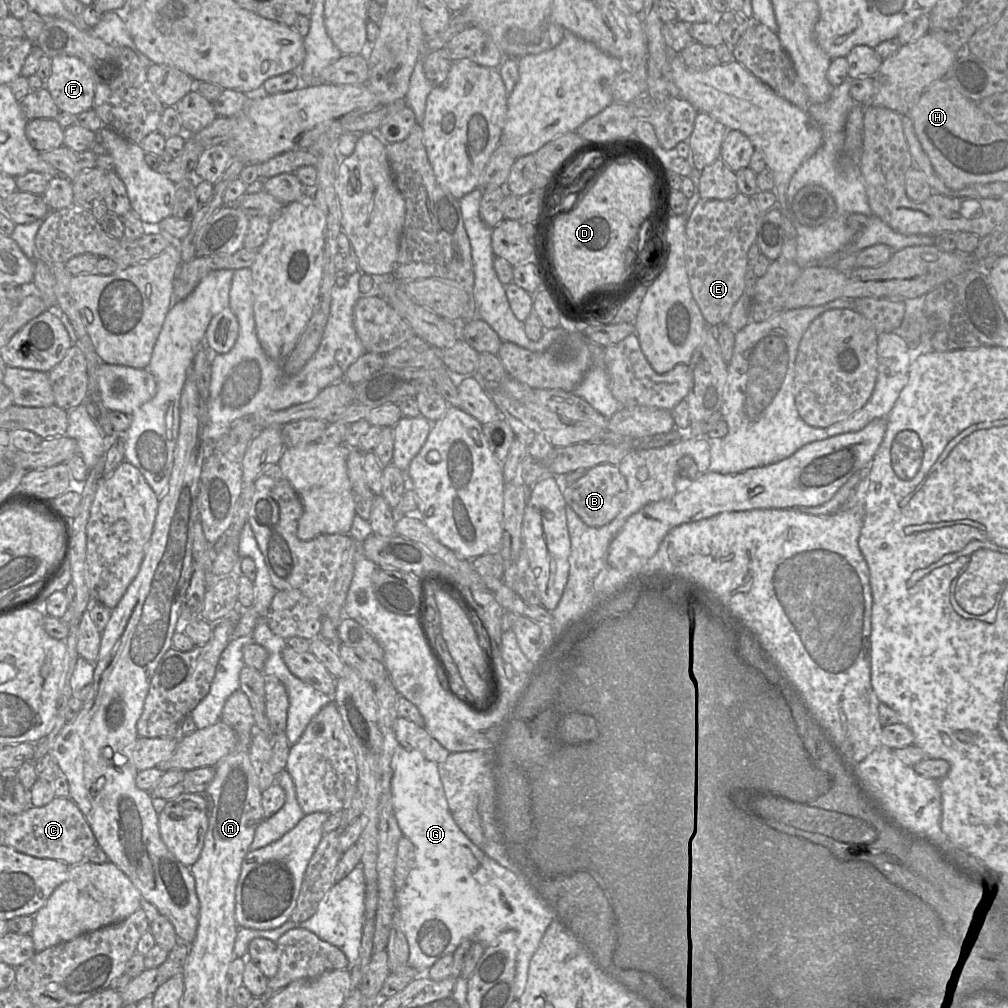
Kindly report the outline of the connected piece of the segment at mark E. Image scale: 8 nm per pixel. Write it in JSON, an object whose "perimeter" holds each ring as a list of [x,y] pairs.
{"perimeter":[[[741,193],[725,199],[700,199],[686,224],[686,268],[692,296],[706,323],[716,328],[724,361],[732,358],[735,333],[724,323],[746,291],[748,251],[756,242],[760,212],[754,198]]]}

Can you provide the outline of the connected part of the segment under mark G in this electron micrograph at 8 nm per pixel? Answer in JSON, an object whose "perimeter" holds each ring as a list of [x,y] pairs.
{"perimeter":[[[399,746],[393,754],[391,767],[391,795],[395,816],[403,836],[415,847],[414,867],[403,886],[396,891],[396,911],[393,917],[393,924],[400,928],[408,942],[408,966],[420,974],[425,973],[441,957],[453,954],[465,940],[479,942],[487,948],[502,932],[514,930],[517,933],[515,999],[519,1000],[526,987],[530,960],[556,917],[554,910],[524,874],[503,867],[487,856],[459,828],[448,809],[437,773],[437,762],[426,759],[417,750]]]}

